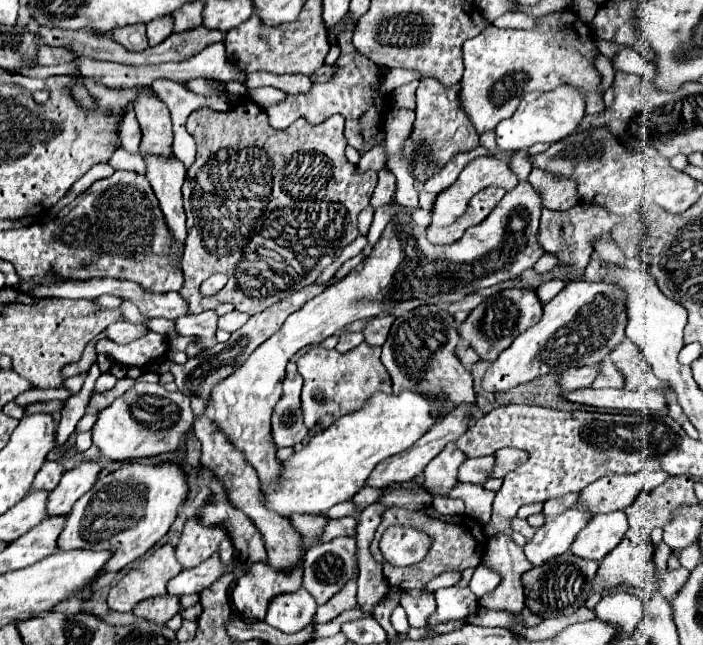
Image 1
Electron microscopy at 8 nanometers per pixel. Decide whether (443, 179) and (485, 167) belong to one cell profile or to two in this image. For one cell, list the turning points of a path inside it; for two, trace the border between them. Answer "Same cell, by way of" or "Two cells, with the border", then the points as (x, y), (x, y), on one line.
Two cells, with the border (437, 195), (442, 190), (445, 190), (446, 188), (452, 186), (452, 184), (458, 179), (460, 172), (473, 159), (482, 156), (494, 156)

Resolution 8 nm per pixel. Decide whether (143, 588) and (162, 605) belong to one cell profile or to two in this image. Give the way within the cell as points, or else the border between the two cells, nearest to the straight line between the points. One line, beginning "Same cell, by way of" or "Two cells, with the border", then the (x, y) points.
Two cells, with the border (132, 611), (134, 609), (134, 606), (136, 606), (138, 602), (156, 596), (163, 596), (167, 593)

